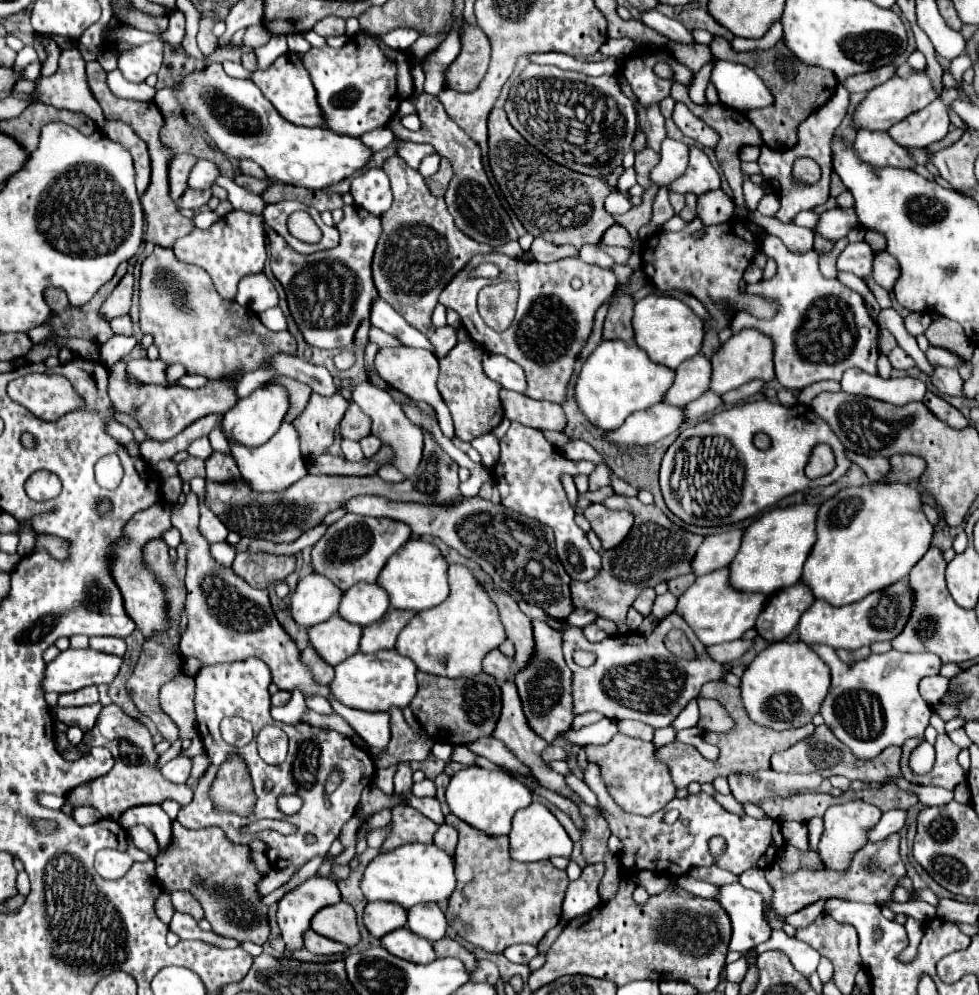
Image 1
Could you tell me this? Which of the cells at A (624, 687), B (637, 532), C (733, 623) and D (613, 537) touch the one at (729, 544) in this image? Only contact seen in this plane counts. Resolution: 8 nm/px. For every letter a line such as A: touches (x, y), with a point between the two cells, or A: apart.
A: apart
B: touches (695, 555)
C: touches (712, 570)
D: apart

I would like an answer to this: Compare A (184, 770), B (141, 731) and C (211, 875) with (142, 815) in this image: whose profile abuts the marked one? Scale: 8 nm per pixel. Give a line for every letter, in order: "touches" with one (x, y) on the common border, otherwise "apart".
A: apart
B: touches (136, 807)
C: touches (171, 837)

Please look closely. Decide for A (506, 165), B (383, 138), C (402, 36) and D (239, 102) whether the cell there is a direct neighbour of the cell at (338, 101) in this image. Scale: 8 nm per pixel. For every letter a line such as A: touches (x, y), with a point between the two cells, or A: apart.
A: apart
B: touches (373, 129)
C: touches (391, 46)
D: touches (342, 133)

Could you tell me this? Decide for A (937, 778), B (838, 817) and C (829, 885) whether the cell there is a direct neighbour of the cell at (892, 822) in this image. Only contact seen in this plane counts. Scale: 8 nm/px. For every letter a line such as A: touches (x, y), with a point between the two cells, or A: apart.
A: apart
B: touches (873, 827)
C: touches (883, 839)

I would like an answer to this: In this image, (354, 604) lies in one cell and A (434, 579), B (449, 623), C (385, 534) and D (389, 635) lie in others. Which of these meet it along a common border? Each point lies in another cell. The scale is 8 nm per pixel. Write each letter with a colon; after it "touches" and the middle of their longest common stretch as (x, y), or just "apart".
A: touches (386, 591)
B: apart
C: touches (358, 582)
D: touches (377, 620)

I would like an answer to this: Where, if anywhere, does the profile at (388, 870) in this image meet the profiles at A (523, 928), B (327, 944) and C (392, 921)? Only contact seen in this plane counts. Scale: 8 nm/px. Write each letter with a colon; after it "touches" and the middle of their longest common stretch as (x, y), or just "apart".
A: touches (456, 879)
B: apart
C: touches (390, 901)

